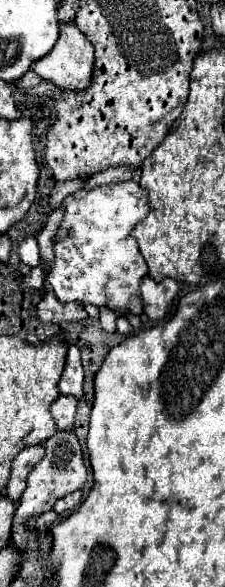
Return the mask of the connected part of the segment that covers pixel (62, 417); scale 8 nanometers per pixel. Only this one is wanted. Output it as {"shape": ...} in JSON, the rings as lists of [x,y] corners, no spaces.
{"shape":[[[59,396],[53,406],[53,418],[57,420],[57,430],[73,430],[75,424],[75,410],[77,410],[77,398],[73,396]]]}

